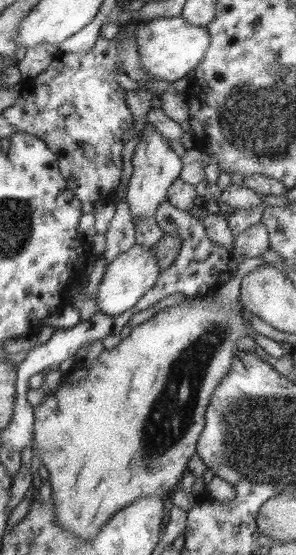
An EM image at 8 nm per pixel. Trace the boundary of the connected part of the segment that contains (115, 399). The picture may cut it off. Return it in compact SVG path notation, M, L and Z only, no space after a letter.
M215 295L205 296L203 298L183 298L183 304L166 308L149 318L146 322L132 328L129 336L119 342L111 349L105 350L94 360L84 363L78 360L74 368L69 373L64 373L61 377L59 388L55 393L45 396L40 405L34 407L34 438L32 439L32 450L37 453L45 469L49 472L49 483L53 490L53 506L55 506L55 516L57 524L67 530L78 539L92 539L99 534L99 530L117 514L121 509L129 506L133 502L147 496L170 496L180 486L184 474L188 471L189 460L196 452L196 443L203 431L205 425L204 413L209 405L209 400L217 384L227 375L231 364L233 363L233 352L236 349L236 343L239 337L251 335L252 330L249 327L247 314L233 311L231 308L227 311L218 304Z

